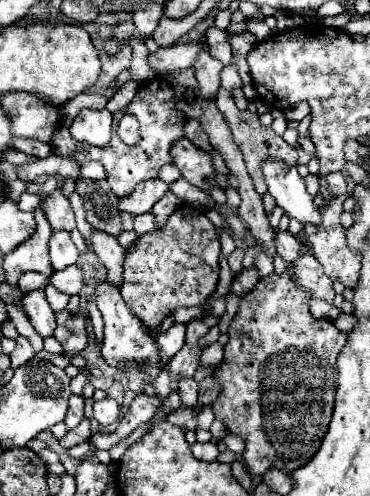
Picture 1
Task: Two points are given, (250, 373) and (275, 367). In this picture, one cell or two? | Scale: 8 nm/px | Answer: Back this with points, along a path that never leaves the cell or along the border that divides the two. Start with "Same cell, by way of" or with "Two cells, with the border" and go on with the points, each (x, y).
Same cell, by way of (261, 365)

